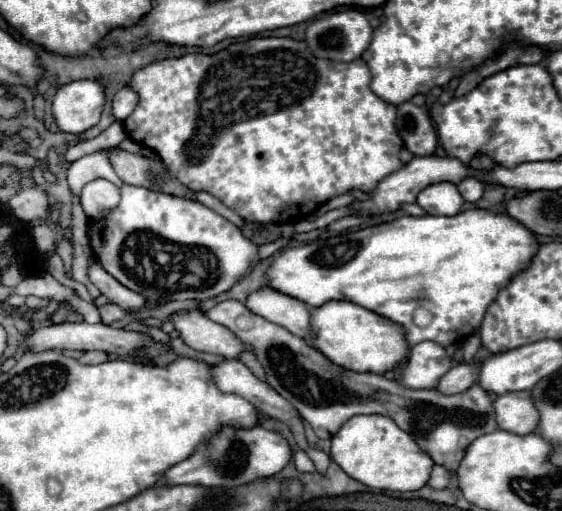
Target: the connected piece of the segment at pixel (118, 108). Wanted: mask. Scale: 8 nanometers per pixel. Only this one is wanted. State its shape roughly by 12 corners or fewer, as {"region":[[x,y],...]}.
{"region":[[122,87],[112,97],[112,115],[124,121],[136,107],[136,93]]}

